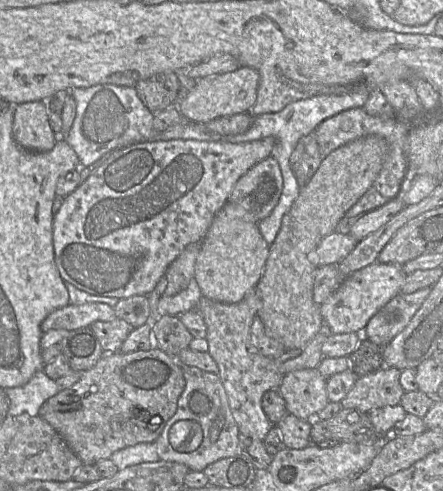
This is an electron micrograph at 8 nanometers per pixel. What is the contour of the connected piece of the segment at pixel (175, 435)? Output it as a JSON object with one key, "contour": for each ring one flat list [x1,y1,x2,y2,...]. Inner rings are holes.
{"contour":[[194,366,182,367,185,389,178,399,175,414,165,424,155,445,161,460,203,471,220,459,240,455,239,428,219,375]]}

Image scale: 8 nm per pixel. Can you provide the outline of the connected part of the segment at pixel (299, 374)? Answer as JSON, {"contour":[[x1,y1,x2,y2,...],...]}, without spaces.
{"contour":[[317,368,292,371,284,375,278,388,288,413,312,420,328,403,327,379]]}

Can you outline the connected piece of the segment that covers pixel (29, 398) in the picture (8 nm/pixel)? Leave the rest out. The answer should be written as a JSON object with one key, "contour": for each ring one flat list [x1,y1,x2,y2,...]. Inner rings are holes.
{"contour":[[43,370,36,372,23,386,6,388,10,399,9,416,27,413,38,416,41,406,46,400,59,393,56,382,50,379]]}

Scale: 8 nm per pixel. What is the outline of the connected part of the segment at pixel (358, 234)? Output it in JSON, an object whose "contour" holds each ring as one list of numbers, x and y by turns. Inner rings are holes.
{"contour":[[400,192,400,195,391,199,386,204,372,211,368,211,361,216,351,227,349,234,357,241,360,241,367,235,377,231,405,207,406,205,401,198]]}

